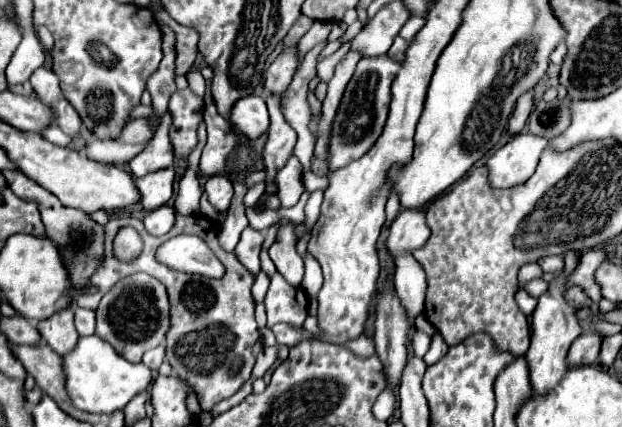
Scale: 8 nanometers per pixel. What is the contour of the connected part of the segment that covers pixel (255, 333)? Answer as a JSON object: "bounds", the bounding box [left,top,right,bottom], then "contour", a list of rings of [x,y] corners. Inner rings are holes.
{"bounds":[77,213,263,411],"contour":[[[177,213],[173,229],[165,237],[153,237],[145,231],[145,227],[139,219],[131,219],[131,217],[111,219],[105,225],[105,255],[103,255],[103,261],[99,263],[97,271],[89,279],[89,287],[93,291],[87,291],[87,295],[81,295],[77,305],[85,307],[85,309],[97,309],[101,297],[109,291],[109,287],[113,287],[119,279],[129,277],[133,273],[139,273],[139,271],[153,275],[155,279],[159,279],[167,287],[169,305],[171,305],[171,315],[169,315],[171,327],[167,331],[167,355],[165,355],[165,359],[171,363],[173,373],[183,377],[185,381],[189,381],[195,387],[195,393],[197,393],[197,399],[199,399],[199,405],[201,405],[203,411],[209,411],[221,399],[235,395],[241,389],[241,385],[249,379],[251,369],[255,365],[255,359],[257,359],[259,351],[263,349],[263,343],[261,343],[257,323],[255,323],[255,301],[253,301],[253,295],[251,295],[251,287],[255,283],[255,277],[245,269],[245,265],[241,265],[241,261],[235,257],[235,253],[227,253],[219,247],[215,221],[211,221],[211,219],[207,219],[199,213],[189,215],[189,217]],[[125,225],[135,227],[139,231],[143,243],[145,243],[141,257],[131,261],[131,263],[117,261],[113,257],[113,249],[111,249],[113,235],[117,235],[117,231]],[[181,233],[199,235],[213,249],[213,253],[225,265],[225,275],[221,279],[177,273],[177,271],[171,271],[169,267],[163,267],[155,261],[155,249],[161,245],[161,239],[171,239],[171,237],[181,235]],[[235,357],[243,357],[245,365],[239,371],[239,375],[231,379],[229,365],[233,363]]]}

